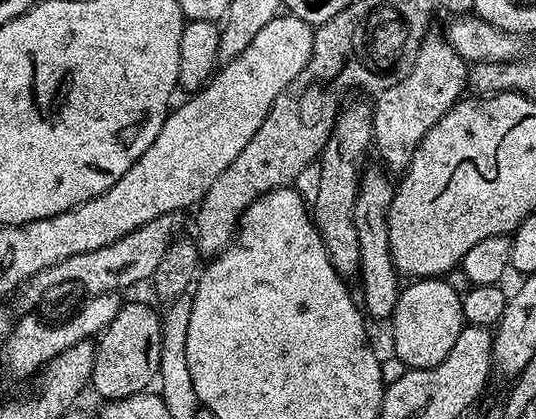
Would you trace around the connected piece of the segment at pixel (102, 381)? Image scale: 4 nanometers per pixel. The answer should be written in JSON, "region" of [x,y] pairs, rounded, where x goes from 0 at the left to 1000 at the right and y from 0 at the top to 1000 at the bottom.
{"region":[[[229,723],[224,733],[220,749],[213,754],[213,768],[205,768],[205,778],[198,778],[198,788],[188,792],[183,809],[177,814],[179,826],[179,862],[172,876],[172,905],[168,909],[170,933],[179,933],[188,945],[188,957],[200,959],[207,955],[220,955],[243,950],[244,943],[257,940],[259,936],[274,936],[285,924],[287,909],[299,895],[299,768],[302,754],[297,742],[289,745],[276,726],[239,726]]]}

